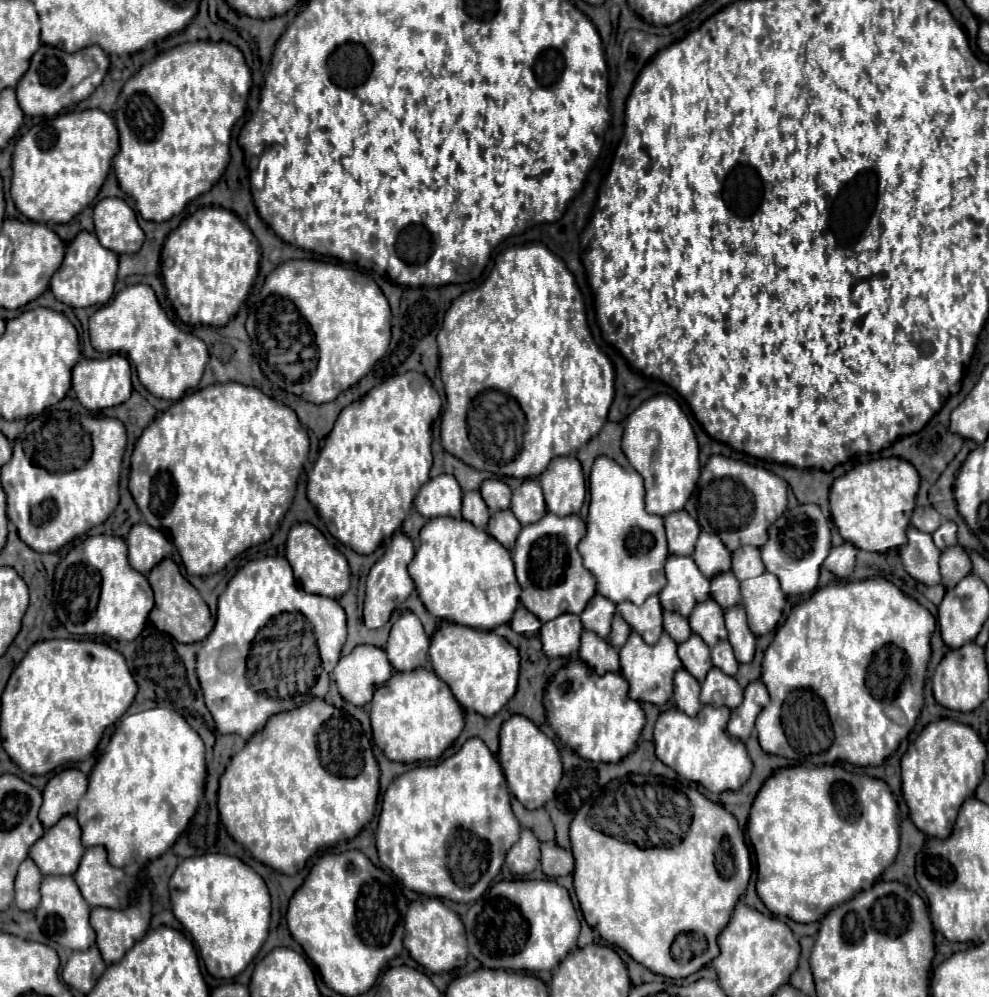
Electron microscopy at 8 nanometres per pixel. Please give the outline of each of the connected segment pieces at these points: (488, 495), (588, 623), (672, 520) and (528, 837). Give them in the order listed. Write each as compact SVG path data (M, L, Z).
M484 480L480 486L480 496L484 498L486 506L496 512L496 510L506 510L510 508L510 488L502 480Z
M596 594L588 602L586 610L580 614L584 630L592 630L600 638L608 638L608 634L610 634L610 622L612 622L614 612L616 612L616 606L608 598Z
M686 510L672 512L664 518L666 524L666 534L668 534L668 548L670 554L676 556L692 556L696 538L700 534L700 526L696 524L694 518Z
M524 828L520 840L510 848L506 856L506 866L512 876L526 876L530 874L540 860L540 842L532 834L532 830Z

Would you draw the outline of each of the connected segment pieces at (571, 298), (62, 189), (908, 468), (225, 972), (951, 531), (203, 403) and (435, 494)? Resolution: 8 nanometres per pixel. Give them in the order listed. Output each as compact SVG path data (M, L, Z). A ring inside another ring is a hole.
M540 243L513 246L505 250L496 258L495 265L483 284L464 292L460 298L456 298L450 304L450 308L444 316L444 326L438 334L438 348L440 348L440 374L442 374L442 382L444 382L444 392L446 392L446 410L442 416L442 434L440 434L442 446L446 452L450 452L452 456L460 458L464 464L468 464L476 470L486 470L494 476L514 476L520 480L536 478L548 468L548 462L554 456L568 456L568 454L576 452L592 436L596 436L606 422L608 408L614 400L614 368L612 368L608 356L600 352L600 348L596 346L596 342L588 330L584 300L582 300L580 290L576 288L574 276L570 274L570 270L566 268L566 264L560 258L556 258L548 248L544 248L544 245Z
M102 110L66 112L44 120L14 146L10 196L26 218L40 224L66 224L98 196L116 152L118 130Z
M880 458L858 464L844 476L836 478L830 488L832 522L844 540L860 550L888 552L904 546L906 528L916 504L920 476L916 468L902 458Z
M204 854L186 858L170 878L176 920L196 942L206 970L214 978L238 976L266 942L270 928L270 894L264 880L236 856Z
M944 522L934 534L934 544L938 550L948 550L952 546L956 546L956 524L954 522Z
M214 384L178 400L142 432L132 454L130 494L146 524L172 536L188 574L216 574L240 552L272 538L292 504L308 446L308 434L292 408L252 386Z
M448 474L436 476L430 482L426 482L414 498L414 506L424 518L436 516L460 518L460 502L462 490L456 478Z

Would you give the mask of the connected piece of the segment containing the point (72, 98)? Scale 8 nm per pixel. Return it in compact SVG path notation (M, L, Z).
M44 44L34 54L28 72L16 86L18 104L26 116L56 116L60 110L86 100L100 86L108 64L108 56L98 46L88 46L74 54L66 54Z

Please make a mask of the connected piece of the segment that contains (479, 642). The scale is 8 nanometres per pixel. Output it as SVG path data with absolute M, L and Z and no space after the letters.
M444 622L432 636L428 656L436 676L450 686L462 710L474 710L490 718L498 714L516 692L520 662L518 650L494 632Z

